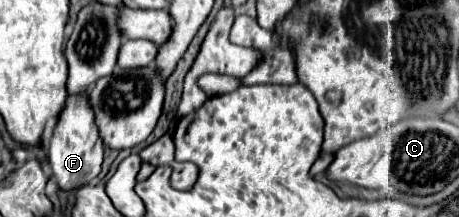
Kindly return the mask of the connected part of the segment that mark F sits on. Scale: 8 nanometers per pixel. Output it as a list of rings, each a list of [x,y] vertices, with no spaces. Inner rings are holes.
[[[87,92],[69,94],[65,100],[65,108],[61,110],[49,140],[49,164],[51,164],[53,176],[59,182],[59,188],[71,190],[95,180],[101,172],[103,152],[105,152],[105,146],[103,146],[103,140],[99,138],[99,130],[89,106]]]

